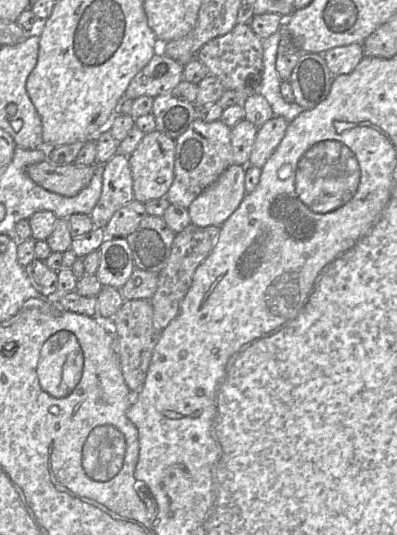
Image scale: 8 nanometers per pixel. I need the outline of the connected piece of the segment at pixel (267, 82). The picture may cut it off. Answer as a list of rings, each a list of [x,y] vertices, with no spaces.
[[[284,25],[277,32],[262,41],[263,73],[259,93],[270,104],[274,116],[282,116],[290,123],[305,109],[296,102],[286,102],[280,92],[282,79],[276,69],[276,60],[278,45],[283,32],[285,32]]]

